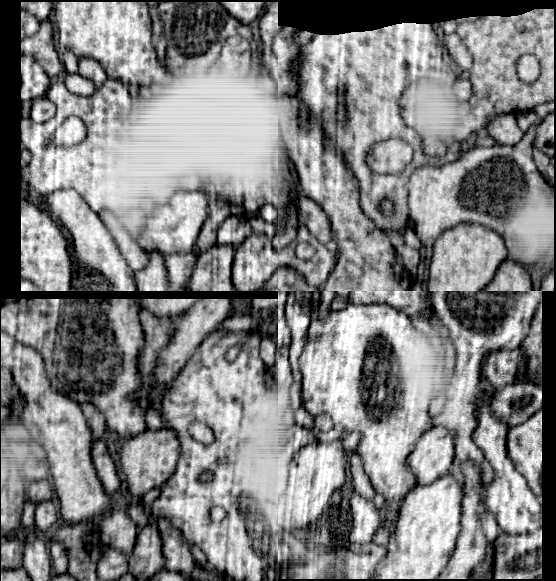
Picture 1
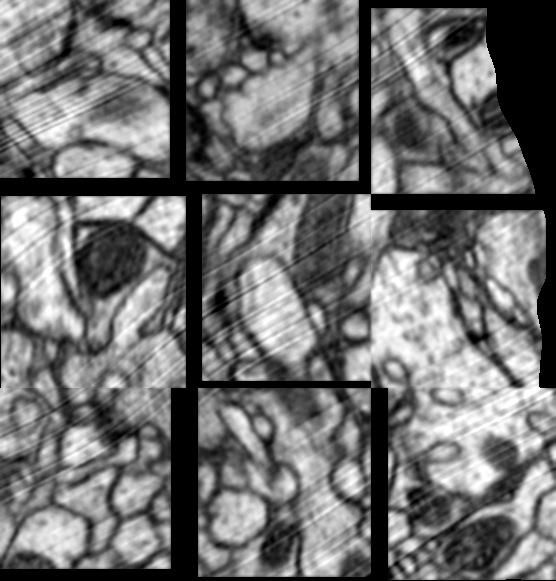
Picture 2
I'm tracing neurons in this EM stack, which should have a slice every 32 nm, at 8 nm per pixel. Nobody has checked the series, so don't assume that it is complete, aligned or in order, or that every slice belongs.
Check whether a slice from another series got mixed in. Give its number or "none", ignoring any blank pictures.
none

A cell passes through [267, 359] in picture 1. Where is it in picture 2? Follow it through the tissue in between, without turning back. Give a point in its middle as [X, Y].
[448, 272]

